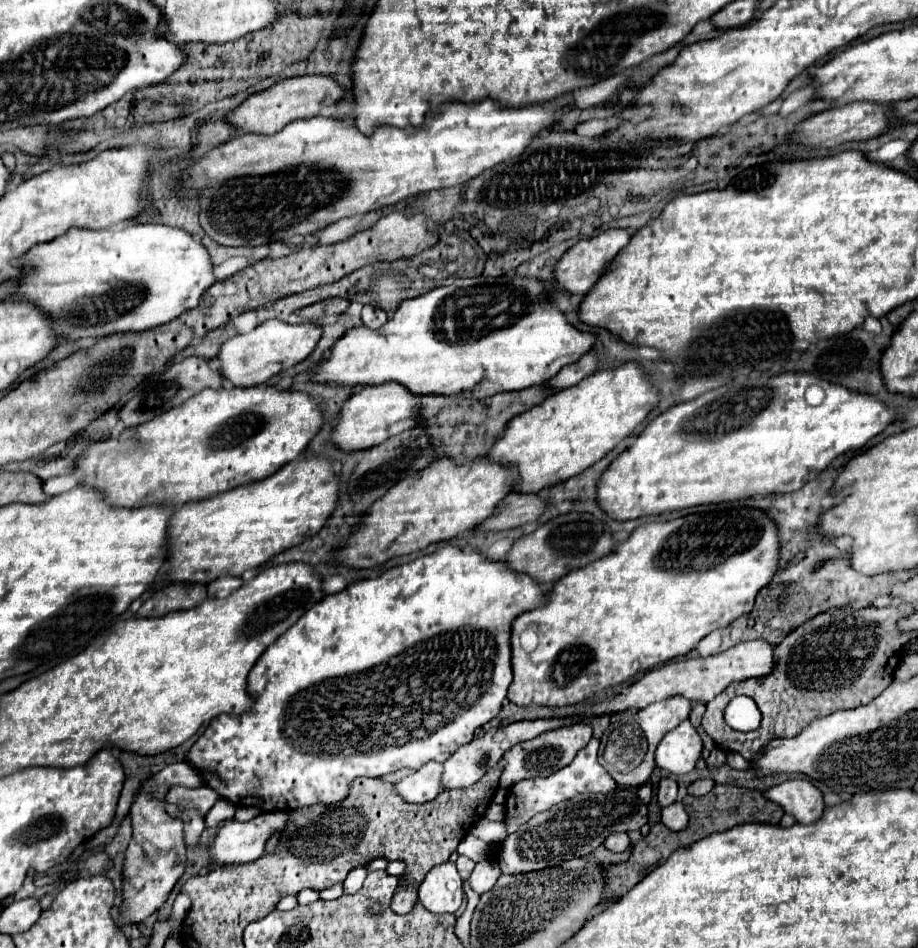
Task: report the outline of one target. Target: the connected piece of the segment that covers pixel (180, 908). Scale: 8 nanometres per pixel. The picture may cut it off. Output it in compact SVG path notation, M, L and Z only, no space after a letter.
M179 894L177 900L175 900L175 904L173 904L173 916L175 918L183 918L187 914L189 906L191 906L191 898L187 894Z

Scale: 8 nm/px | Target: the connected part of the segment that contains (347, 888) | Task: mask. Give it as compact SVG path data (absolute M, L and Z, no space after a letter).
M363 866L357 868L357 870L351 870L349 876L343 882L343 894L355 894L355 892L359 892L361 886L363 886L365 876L367 876L367 870Z

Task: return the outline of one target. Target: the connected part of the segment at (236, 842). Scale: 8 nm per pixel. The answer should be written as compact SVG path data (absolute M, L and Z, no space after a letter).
M263 812L249 822L227 820L213 844L213 864L245 864L265 854L267 840L289 822L289 812Z

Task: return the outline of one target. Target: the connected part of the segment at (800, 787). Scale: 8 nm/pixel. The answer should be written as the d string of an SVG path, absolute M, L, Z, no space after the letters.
M787 780L763 794L765 798L781 804L783 810L795 816L795 820L801 824L811 824L819 820L825 808L823 792L807 780Z

